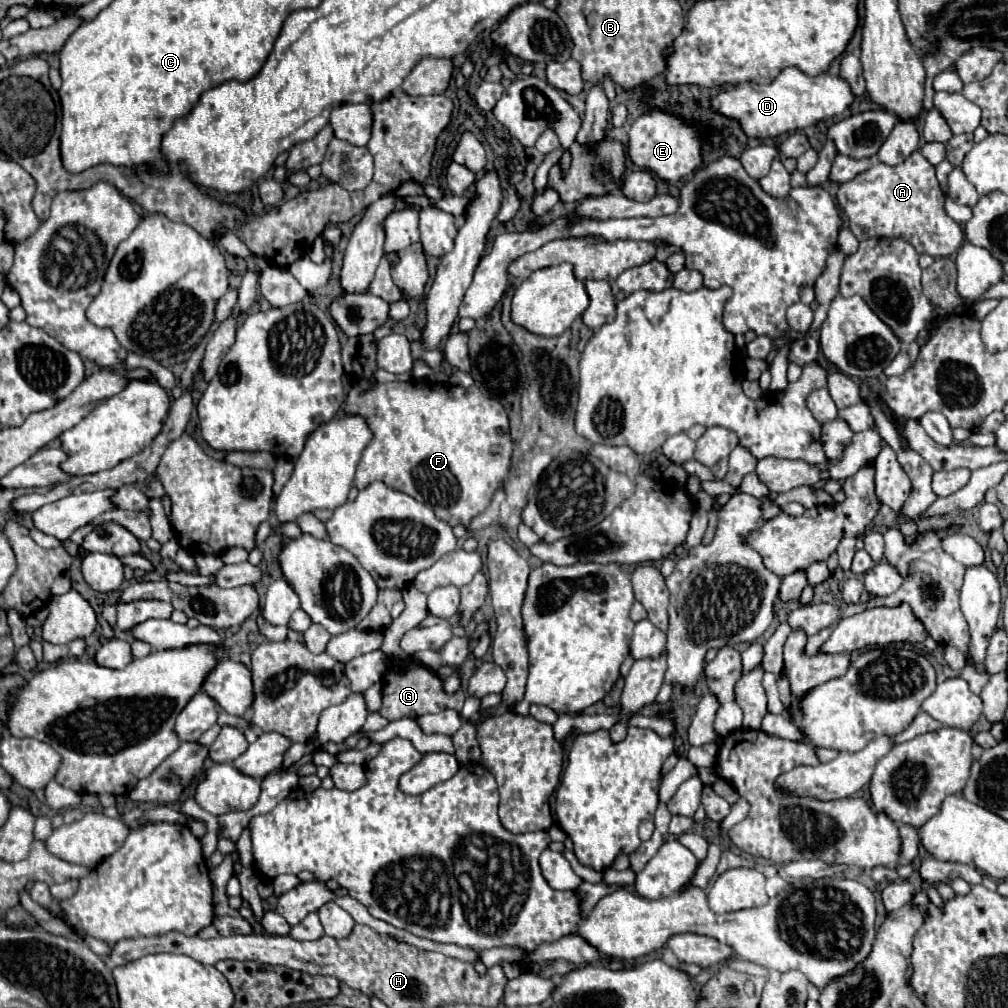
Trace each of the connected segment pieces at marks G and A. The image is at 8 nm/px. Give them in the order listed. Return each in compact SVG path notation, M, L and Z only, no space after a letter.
M410 663L406 667L406 671L398 671L396 667L390 667L390 671L386 673L384 677L384 691L382 691L382 709L380 709L380 715L386 717L388 721L394 721L394 719L404 719L404 717L410 717L410 719L416 719L420 715L426 715L426 713L440 713L444 709L454 709L454 711L462 711L462 705L464 705L464 691L456 691L452 695L444 693L442 689L442 683L438 679L436 673L416 665L416 663Z
M914 151L896 167L884 163L870 167L852 181L842 183L836 199L858 241L870 237L900 237L920 255L928 253L932 257L948 257L964 243L962 227L944 211L946 197L936 181L934 165L928 163L920 151Z

